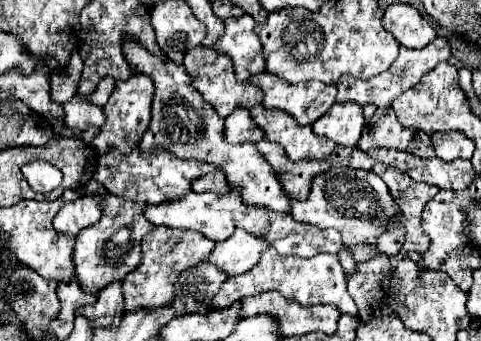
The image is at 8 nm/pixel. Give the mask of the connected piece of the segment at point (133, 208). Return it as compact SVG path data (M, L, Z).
M95 178L87 184L85 190L89 194L101 198L103 216L97 224L85 228L77 236L73 262L75 262L75 276L81 282L81 286L85 288L85 292L95 294L101 288L105 288L107 284L111 284L115 280L123 280L131 270L137 268L137 264L141 260L141 238L147 232L151 232L151 228L155 228L155 226L143 216L143 208L145 208L143 202L131 202L131 200L113 196Z

